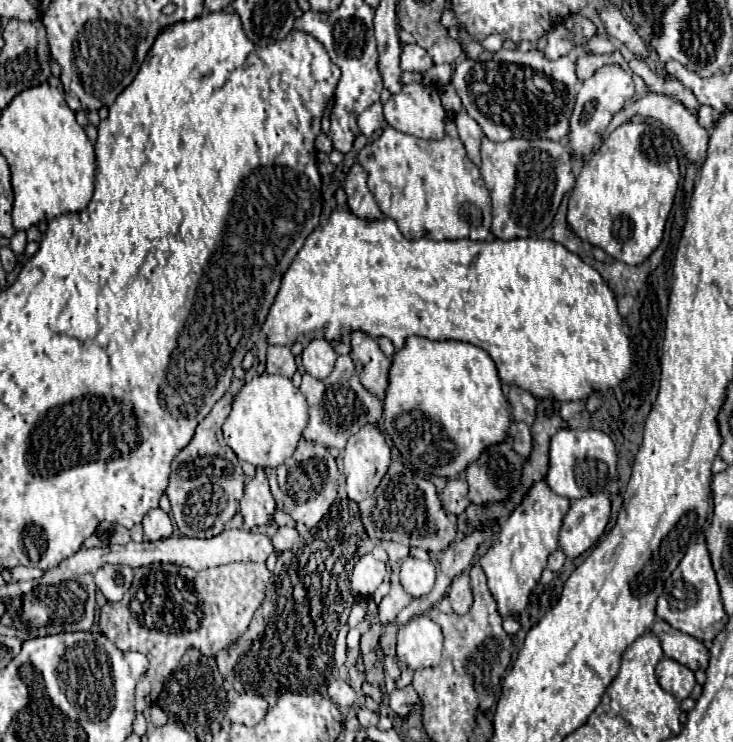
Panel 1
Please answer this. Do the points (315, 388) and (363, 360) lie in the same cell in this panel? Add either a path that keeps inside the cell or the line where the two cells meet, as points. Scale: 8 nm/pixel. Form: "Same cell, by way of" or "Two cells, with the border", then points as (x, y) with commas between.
Two cells, with the border (349, 354), (358, 372), (360, 383), (370, 393), (373, 393), (382, 400)

